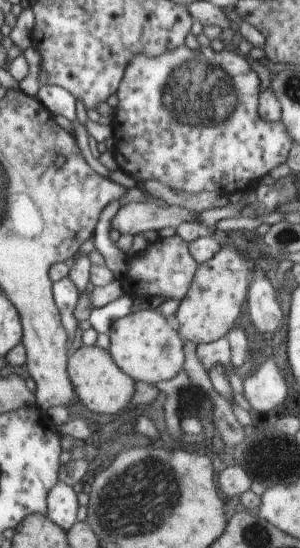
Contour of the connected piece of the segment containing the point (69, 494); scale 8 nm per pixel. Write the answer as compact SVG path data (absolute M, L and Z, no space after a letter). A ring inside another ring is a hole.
M61 481L55 484L46 502L46 514L55 521L55 524L69 530L77 522L77 510L80 506L72 486Z

